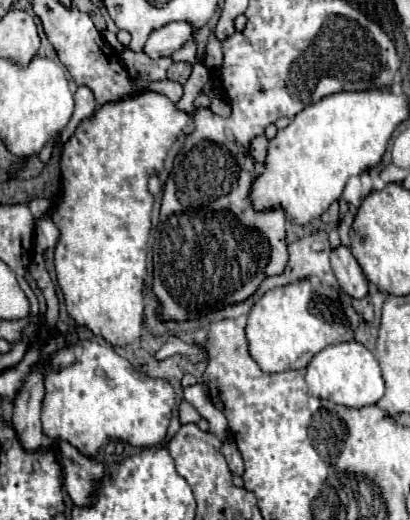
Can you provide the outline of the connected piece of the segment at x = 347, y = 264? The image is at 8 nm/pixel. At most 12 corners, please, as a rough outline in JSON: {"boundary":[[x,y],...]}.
{"boundary":[[350,249],[330,255],[340,289],[354,297],[368,295],[368,279]]}

